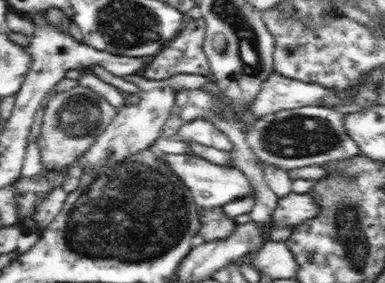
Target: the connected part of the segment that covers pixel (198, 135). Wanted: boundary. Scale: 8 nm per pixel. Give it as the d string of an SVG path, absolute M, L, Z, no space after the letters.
M194 119L190 123L184 123L174 139L180 141L194 141L206 147L212 147L225 153L234 155L234 146L229 142L228 137L214 127L210 121Z

